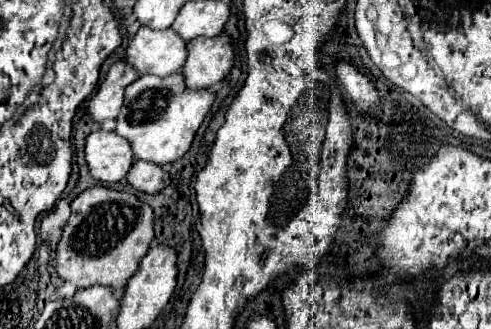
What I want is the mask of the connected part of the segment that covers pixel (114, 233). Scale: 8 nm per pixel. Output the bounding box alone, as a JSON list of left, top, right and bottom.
[55,187,153,291]

